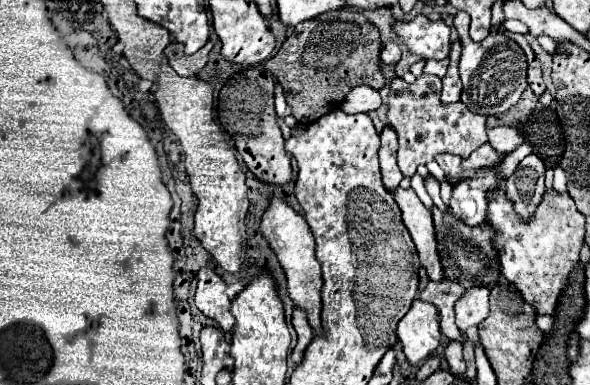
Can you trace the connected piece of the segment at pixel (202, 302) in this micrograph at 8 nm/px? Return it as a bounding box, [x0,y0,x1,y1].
[194,267,234,331]

